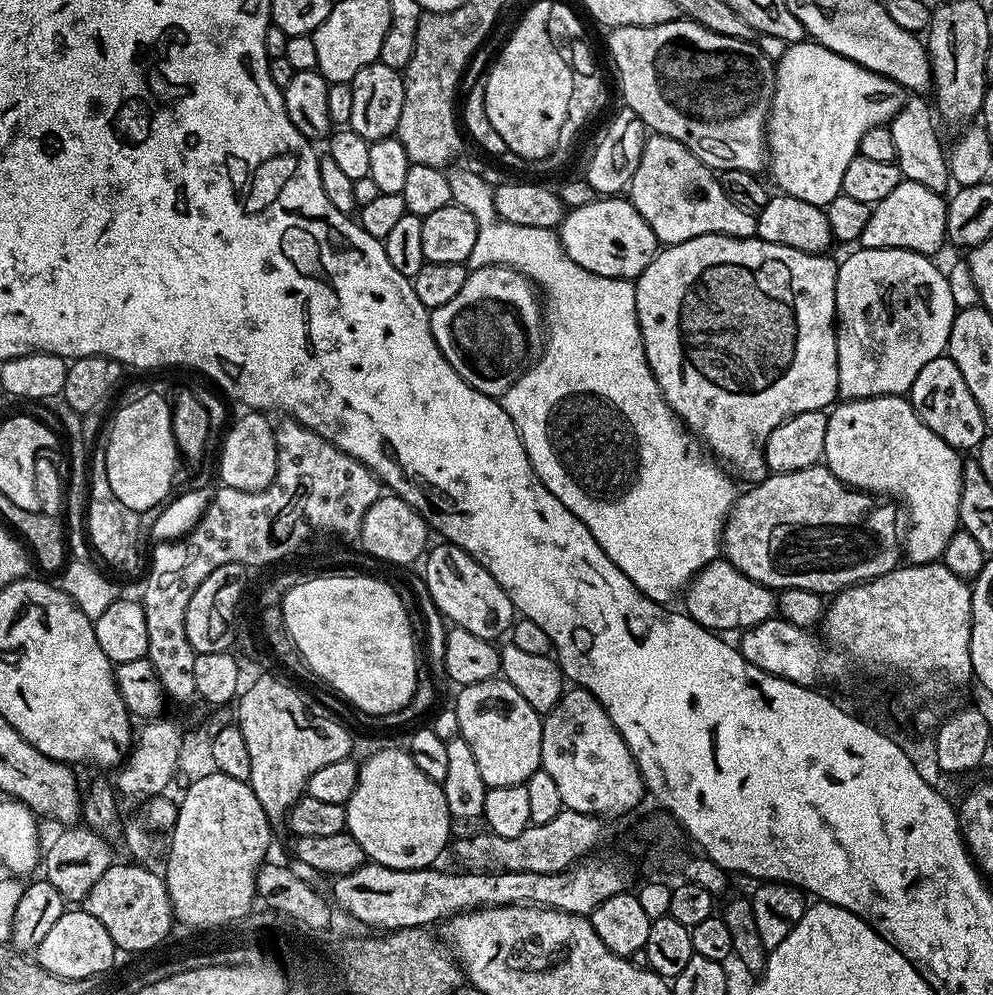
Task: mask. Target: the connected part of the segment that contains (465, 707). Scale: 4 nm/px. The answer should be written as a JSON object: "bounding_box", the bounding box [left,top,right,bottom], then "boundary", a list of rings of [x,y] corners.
{"bounding_box":[454,678,544,788],"boundary":[[[497,678],[494,680],[487,680],[486,682],[478,682],[477,684],[465,684],[457,692],[460,693],[456,696],[454,707],[458,714],[458,726],[460,727],[459,739],[466,741],[470,746],[474,758],[478,761],[478,771],[482,773],[482,782],[484,784],[487,784],[489,788],[524,784],[530,778],[530,774],[541,771],[540,755],[542,754],[542,726],[544,725],[541,713],[536,712],[534,706],[530,706],[530,702],[526,702],[526,698],[522,698],[522,694],[518,694],[518,690],[514,690],[514,686],[510,686],[508,680]]]}

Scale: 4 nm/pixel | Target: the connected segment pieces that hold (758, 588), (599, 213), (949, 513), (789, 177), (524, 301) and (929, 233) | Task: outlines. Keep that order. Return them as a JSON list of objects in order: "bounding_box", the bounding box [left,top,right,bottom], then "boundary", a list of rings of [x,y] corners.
[{"bounding_box":[684,558,778,634],"boundary":[[[723,558],[708,563],[692,577],[684,592],[684,610],[689,618],[717,634],[728,634],[735,628],[747,630],[773,619],[778,612],[778,596],[773,589],[746,578],[734,565]]]},{"bounding_box":[558,198,658,281],"boundary":[[[594,198],[586,206],[571,209],[561,222],[558,235],[566,254],[578,266],[606,278],[635,281],[658,251],[654,230],[628,198]]]},{"bounding_box":[823,395,964,564],"boundary":[[[907,395],[871,396],[837,403],[828,412],[823,463],[850,488],[869,494],[881,492],[884,495],[881,497],[904,503],[904,508],[908,511],[908,529],[905,527],[902,532],[902,552],[907,563],[930,564],[943,557],[946,542],[950,542],[960,522],[964,460],[957,449],[942,442],[942,438],[938,438],[938,434],[934,434],[934,430],[930,430],[930,426],[922,422]]]},{"bounding_box":[766,42,906,206],"boundary":[[[815,42],[787,45],[779,60],[775,61],[774,67],[776,69],[776,89],[772,92],[772,107],[768,109],[768,123],[766,125],[766,143],[768,145],[770,172],[772,168],[773,181],[771,180],[771,183],[773,185],[776,183],[780,187],[777,189],[785,196],[802,198],[802,202],[826,206],[834,197],[841,195],[842,174],[846,174],[846,166],[850,166],[852,159],[858,155],[862,134],[866,134],[866,130],[874,130],[892,121],[898,114],[900,107],[904,105],[906,92],[895,81],[879,76],[877,73],[872,73],[870,70],[864,69],[862,65],[858,65],[838,55],[838,53],[832,53],[830,49],[826,49]]]},{"bounding_box":[430,264,546,397],"boundary":[[[500,264],[472,268],[466,278],[466,286],[462,286],[462,290],[458,290],[456,297],[450,298],[446,306],[431,309],[430,315],[434,342],[438,342],[438,350],[442,350],[446,362],[458,370],[467,384],[487,396],[503,397],[505,390],[544,353],[546,320],[542,315],[541,297],[536,285],[513,268],[503,268]]]},{"bounding_box":[858,179,948,254],"boundary":[[[901,179],[898,186],[894,186],[894,190],[890,190],[890,194],[886,194],[886,198],[882,198],[882,202],[874,205],[870,214],[870,222],[866,222],[866,230],[862,230],[858,244],[862,248],[901,248],[902,250],[910,250],[911,252],[923,252],[925,254],[936,254],[940,247],[946,244],[946,210],[948,209],[945,197],[934,190],[926,190],[926,186],[918,186],[918,182],[910,182]]]}]

